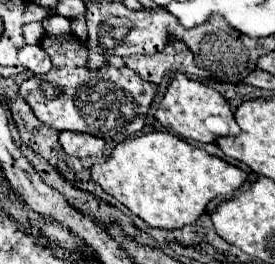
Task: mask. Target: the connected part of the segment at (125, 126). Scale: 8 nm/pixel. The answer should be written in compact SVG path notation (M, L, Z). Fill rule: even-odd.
M47 34L41 42L51 56L53 68L47 74L33 76L21 84L25 102L33 108L39 122L63 132L85 132L103 140L121 142L143 130L147 112L157 94L157 84L143 82L131 68L99 68L87 70L87 50L75 34Z

